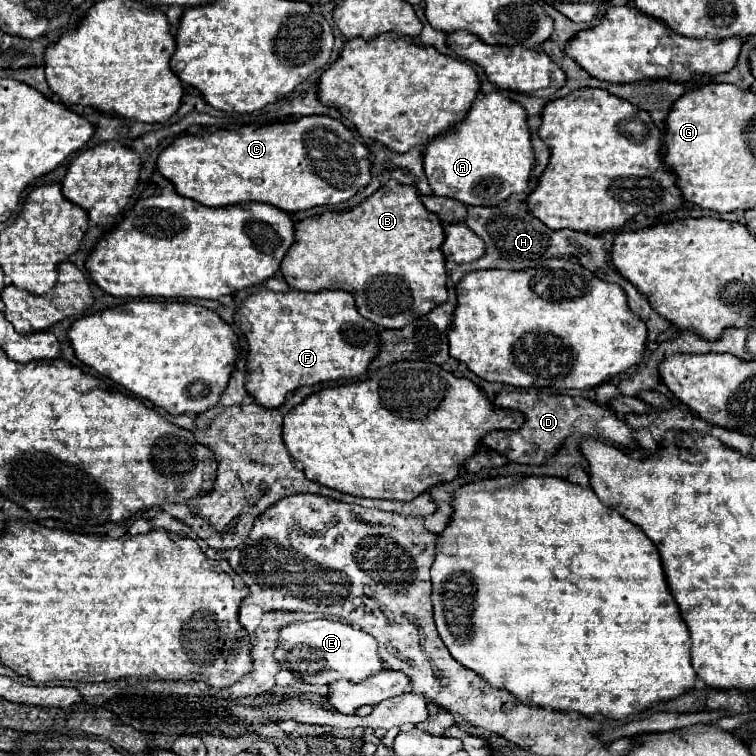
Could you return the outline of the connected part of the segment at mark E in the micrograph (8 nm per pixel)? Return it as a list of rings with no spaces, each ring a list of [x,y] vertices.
[[[311,620],[285,626],[275,650],[275,660],[295,678],[307,684],[331,684],[337,680],[361,682],[383,668],[383,660],[377,652],[377,640],[349,624],[331,622],[331,620]]]

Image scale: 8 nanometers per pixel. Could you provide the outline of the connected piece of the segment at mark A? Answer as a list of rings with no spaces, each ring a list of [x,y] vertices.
[[[487,94],[473,102],[469,116],[453,130],[435,136],[423,154],[423,166],[431,190],[437,196],[455,198],[471,206],[497,206],[513,194],[521,194],[529,188],[529,176],[535,168],[535,152],[531,146],[531,132],[527,126],[527,112],[519,102],[505,98],[503,94]]]

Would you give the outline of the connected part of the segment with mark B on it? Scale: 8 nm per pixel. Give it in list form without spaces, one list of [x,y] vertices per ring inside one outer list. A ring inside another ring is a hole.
[[[389,180],[375,194],[347,212],[325,212],[297,222],[295,244],[281,262],[281,272],[295,290],[347,290],[355,296],[357,308],[367,320],[385,328],[403,328],[431,312],[435,306],[447,302],[447,270],[441,252],[443,240],[443,222],[423,206],[419,192],[413,186]]]

